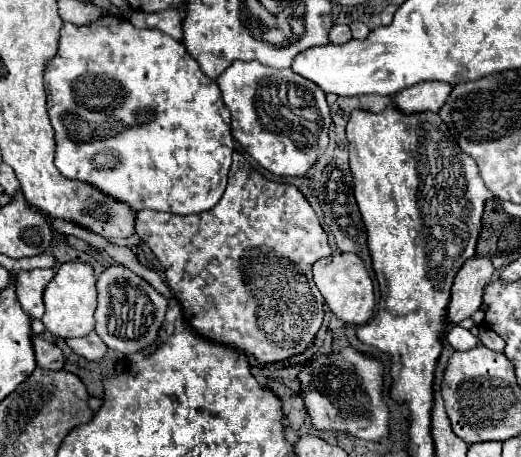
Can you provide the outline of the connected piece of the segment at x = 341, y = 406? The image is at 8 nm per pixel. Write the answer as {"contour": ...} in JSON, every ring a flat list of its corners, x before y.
{"contour":[[348,347,338,355,320,357,316,363,308,363,298,377,308,415,316,429,342,431,366,441,378,441,388,435,388,409,382,401,380,361,364,357]]}

